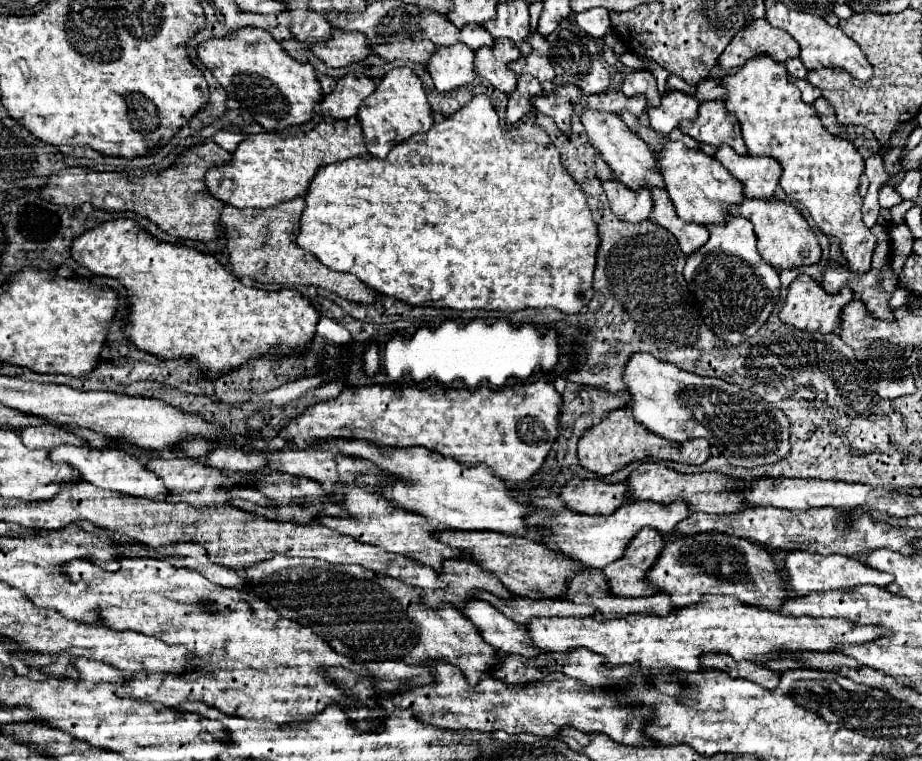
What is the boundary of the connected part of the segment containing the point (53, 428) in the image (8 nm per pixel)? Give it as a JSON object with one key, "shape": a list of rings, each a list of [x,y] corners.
{"shape":[[[44,423],[38,427],[24,427],[22,429],[22,443],[30,449],[50,449],[56,445],[82,445],[84,439],[76,437],[72,431],[58,427],[54,423]]]}

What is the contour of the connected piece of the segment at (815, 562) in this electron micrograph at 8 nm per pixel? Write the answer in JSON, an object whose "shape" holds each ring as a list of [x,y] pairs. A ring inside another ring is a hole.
{"shape":[[[788,551],[784,559],[784,573],[786,573],[786,585],[796,595],[808,595],[814,591],[828,591],[828,589],[850,589],[856,585],[880,585],[886,587],[892,583],[888,573],[882,573],[878,569],[870,569],[864,563],[844,557],[844,555],[818,555],[818,553],[806,553],[806,551]]]}

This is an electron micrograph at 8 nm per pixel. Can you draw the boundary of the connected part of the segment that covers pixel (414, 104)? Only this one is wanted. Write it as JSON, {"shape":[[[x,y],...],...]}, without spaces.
{"shape":[[[410,67],[390,69],[376,85],[376,91],[362,101],[362,107],[358,111],[358,121],[364,131],[364,145],[368,153],[384,159],[396,143],[412,137],[414,133],[428,131],[434,123],[430,113],[432,109],[426,101],[422,81],[416,77],[416,73]]]}

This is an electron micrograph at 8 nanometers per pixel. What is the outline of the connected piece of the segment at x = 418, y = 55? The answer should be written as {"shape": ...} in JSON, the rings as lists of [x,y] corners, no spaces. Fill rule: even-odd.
{"shape":[[[406,39],[400,43],[384,43],[384,45],[374,45],[372,53],[380,55],[386,61],[394,59],[408,59],[412,63],[426,63],[436,51],[436,45],[430,43],[428,39]]]}

